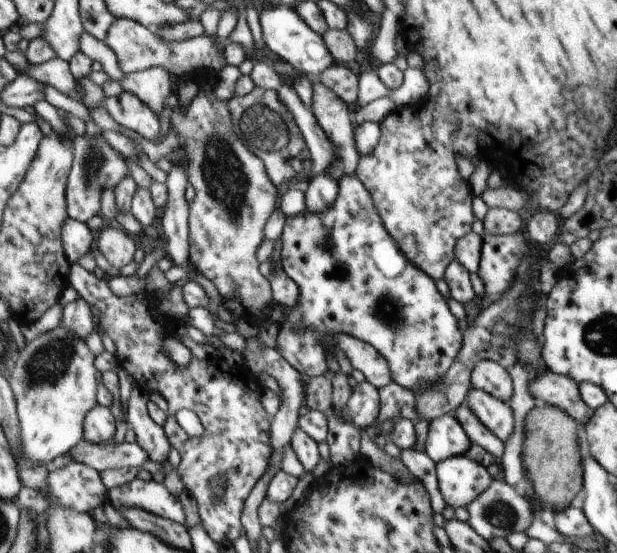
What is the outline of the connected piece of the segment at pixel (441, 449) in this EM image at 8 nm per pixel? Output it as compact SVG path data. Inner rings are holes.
M455 416L433 418L424 442L424 452L435 464L462 456L470 448L471 438Z

